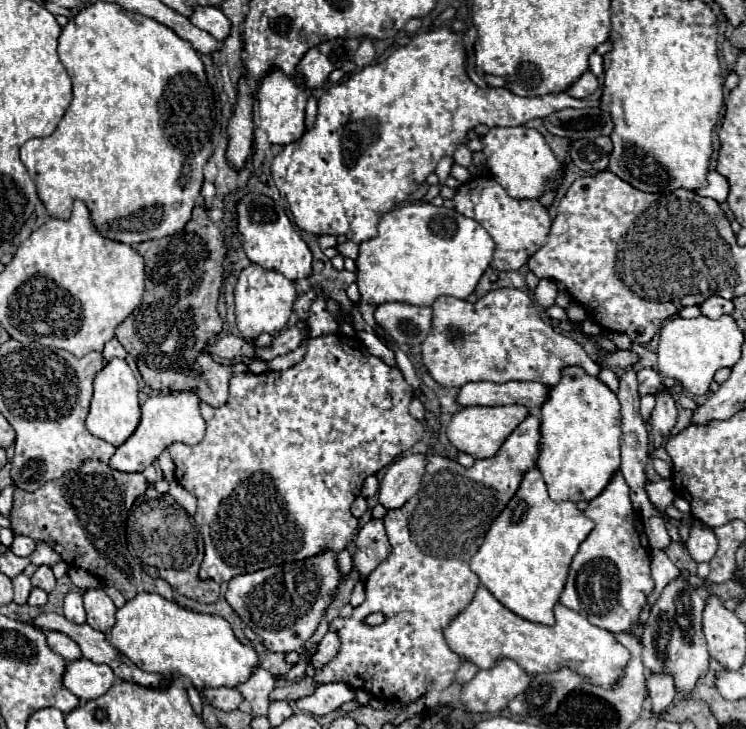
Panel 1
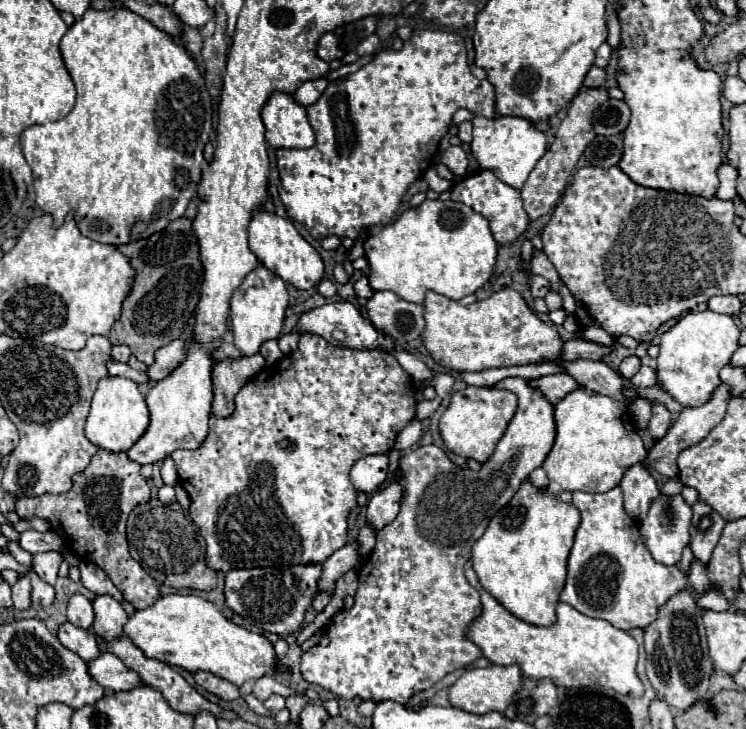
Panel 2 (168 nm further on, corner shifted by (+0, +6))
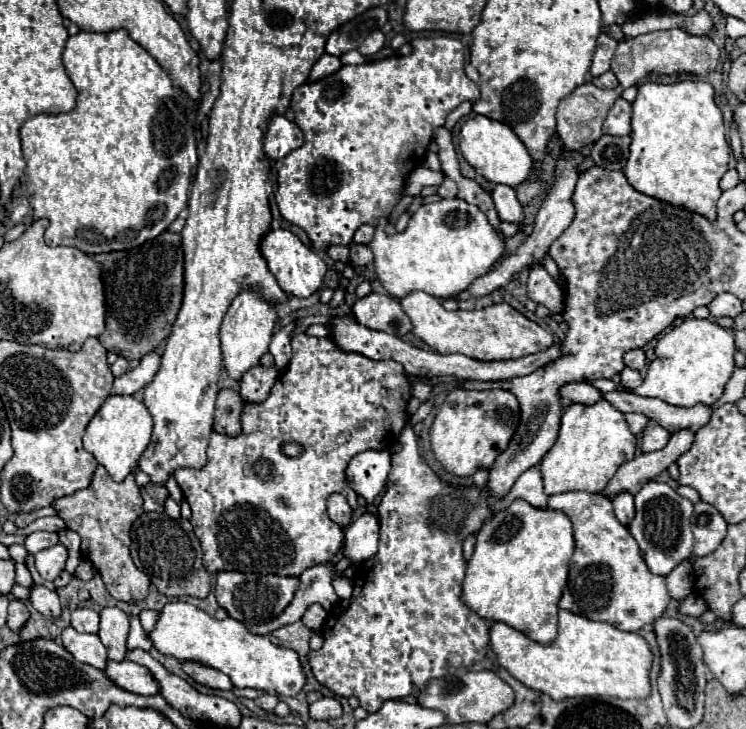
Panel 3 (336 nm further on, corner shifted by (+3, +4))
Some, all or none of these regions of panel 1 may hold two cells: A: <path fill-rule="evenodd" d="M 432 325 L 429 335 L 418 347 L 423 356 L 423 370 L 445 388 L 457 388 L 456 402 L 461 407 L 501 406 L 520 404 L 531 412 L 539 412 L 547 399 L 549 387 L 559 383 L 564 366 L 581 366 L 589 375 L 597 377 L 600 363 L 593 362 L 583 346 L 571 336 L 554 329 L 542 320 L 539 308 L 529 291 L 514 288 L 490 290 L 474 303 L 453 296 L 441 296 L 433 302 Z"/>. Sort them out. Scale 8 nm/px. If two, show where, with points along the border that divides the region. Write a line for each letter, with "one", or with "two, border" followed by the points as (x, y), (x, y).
A: two, border (548, 387), (539, 381), (509, 380), (499, 383), (480, 380), (468, 381), (458, 389)

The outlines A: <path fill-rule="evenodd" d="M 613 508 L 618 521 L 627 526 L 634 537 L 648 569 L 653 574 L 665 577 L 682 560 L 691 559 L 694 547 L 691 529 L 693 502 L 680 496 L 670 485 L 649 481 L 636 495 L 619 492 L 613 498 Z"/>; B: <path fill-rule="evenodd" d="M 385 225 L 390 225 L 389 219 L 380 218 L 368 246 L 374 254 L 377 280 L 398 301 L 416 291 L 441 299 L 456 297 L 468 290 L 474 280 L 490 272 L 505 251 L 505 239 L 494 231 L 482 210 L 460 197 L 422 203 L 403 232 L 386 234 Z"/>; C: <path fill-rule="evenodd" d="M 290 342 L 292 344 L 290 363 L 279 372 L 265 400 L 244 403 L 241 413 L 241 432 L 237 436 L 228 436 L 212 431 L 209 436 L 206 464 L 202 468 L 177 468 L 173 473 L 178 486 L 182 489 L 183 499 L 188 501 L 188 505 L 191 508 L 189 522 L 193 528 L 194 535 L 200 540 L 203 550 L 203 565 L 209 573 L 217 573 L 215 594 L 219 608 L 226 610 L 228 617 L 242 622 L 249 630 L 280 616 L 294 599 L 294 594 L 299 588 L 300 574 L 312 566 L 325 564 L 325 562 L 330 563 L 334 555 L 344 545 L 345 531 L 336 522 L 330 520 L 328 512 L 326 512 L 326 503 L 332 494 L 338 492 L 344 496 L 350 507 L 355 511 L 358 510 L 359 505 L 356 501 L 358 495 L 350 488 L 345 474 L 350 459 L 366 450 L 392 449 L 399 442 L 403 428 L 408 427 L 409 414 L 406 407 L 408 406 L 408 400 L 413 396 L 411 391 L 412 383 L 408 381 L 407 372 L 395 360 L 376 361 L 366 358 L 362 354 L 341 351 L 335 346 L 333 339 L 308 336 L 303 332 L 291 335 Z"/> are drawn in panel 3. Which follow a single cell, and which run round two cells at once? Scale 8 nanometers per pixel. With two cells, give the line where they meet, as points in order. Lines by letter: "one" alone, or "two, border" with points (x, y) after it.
A: two, border (635, 495), (633, 498), (634, 515), (627, 526)
B: one
C: two, border (217, 573), (222, 570), (235, 570), (259, 574), (296, 575), (298, 577)

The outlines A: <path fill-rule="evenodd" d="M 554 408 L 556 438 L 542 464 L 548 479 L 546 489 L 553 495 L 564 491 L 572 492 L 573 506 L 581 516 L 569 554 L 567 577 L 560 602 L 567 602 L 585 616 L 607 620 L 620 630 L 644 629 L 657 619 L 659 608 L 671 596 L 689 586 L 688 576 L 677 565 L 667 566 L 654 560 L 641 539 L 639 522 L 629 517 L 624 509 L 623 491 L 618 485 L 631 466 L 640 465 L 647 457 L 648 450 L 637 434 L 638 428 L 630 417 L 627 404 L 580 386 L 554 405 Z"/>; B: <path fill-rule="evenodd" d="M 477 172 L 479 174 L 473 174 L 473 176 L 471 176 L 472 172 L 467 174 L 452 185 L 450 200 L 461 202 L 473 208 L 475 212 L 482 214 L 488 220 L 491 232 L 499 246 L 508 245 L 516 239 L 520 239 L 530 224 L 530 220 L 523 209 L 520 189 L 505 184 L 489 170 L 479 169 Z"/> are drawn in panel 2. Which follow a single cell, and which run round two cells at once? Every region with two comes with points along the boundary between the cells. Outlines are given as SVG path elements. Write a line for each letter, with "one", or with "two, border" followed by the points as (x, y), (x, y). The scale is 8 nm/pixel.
A: two, border (617, 487), (601, 492), (576, 490), (572, 493)
B: one

